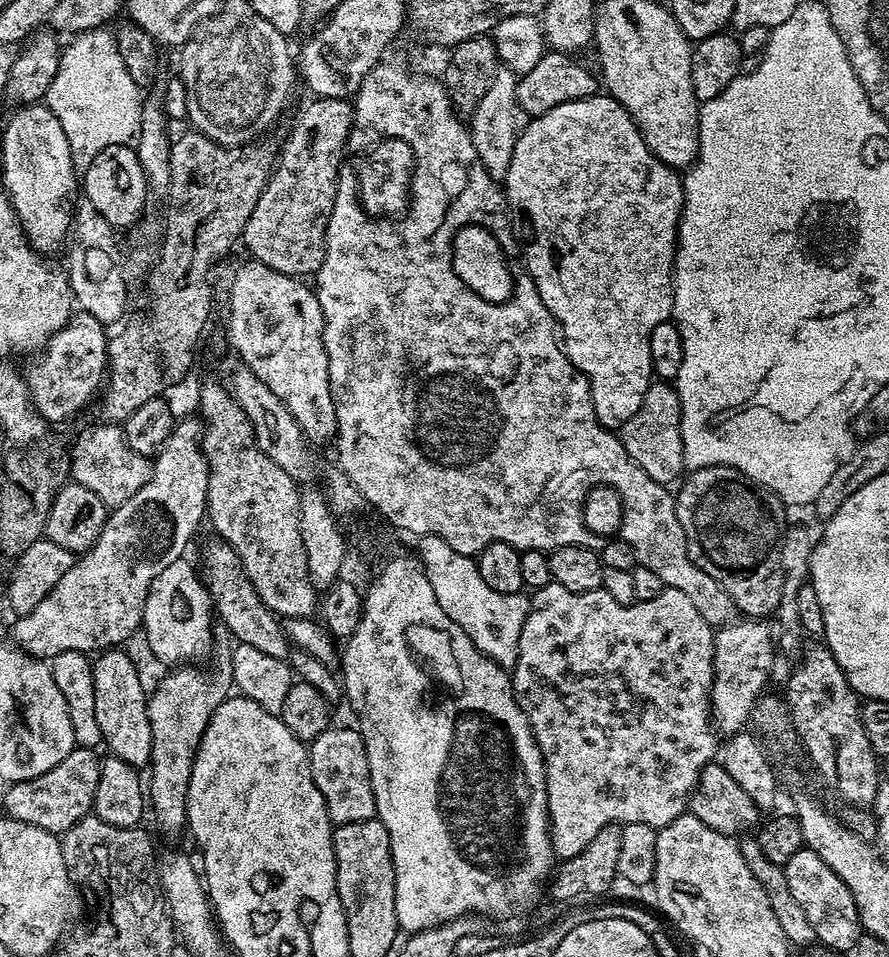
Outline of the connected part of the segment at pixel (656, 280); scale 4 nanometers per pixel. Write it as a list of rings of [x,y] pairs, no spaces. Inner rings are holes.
[[[597,94],[585,100],[566,102],[562,106],[554,106],[546,114],[529,119],[514,146],[510,168],[502,181],[502,187],[513,209],[528,215],[532,223],[532,241],[522,249],[524,265],[528,267],[530,278],[550,314],[556,319],[562,333],[562,347],[569,362],[588,378],[592,391],[592,401],[596,411],[596,419],[609,430],[623,428],[625,422],[638,414],[638,406],[642,406],[642,398],[649,384],[653,383],[652,363],[650,362],[650,334],[654,326],[666,322],[672,316],[672,270],[676,259],[676,242],[680,227],[680,212],[684,208],[684,186],[682,176],[675,168],[668,168],[651,152],[630,118],[630,114],[617,100],[607,94]]]

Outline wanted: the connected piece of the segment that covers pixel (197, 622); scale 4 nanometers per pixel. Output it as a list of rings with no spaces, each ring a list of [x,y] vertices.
[[[188,558],[170,562],[150,586],[144,603],[142,636],[148,639],[148,648],[167,666],[188,666],[209,655],[214,648],[212,636],[214,605],[205,589],[201,573]]]

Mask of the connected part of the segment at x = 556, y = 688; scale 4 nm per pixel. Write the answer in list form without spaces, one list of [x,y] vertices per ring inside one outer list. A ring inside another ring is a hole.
[[[551,583],[535,589],[535,591],[531,593],[528,617],[526,618],[526,622],[522,622],[522,634],[518,638],[518,658],[516,659],[516,664],[510,670],[510,683],[512,686],[512,695],[515,696],[518,706],[522,710],[522,714],[526,714],[526,722],[532,728],[532,737],[544,759],[546,794],[548,795],[548,826],[552,833],[553,853],[555,853],[560,860],[569,860],[570,858],[574,858],[574,854],[582,854],[582,850],[586,850],[586,846],[590,846],[594,834],[598,834],[598,830],[602,830],[604,824],[611,824],[614,818],[620,818],[616,816],[628,816],[624,818],[648,818],[648,815],[664,815],[664,818],[675,818],[685,815],[692,794],[696,791],[696,785],[700,783],[702,770],[706,765],[713,763],[718,756],[718,740],[716,744],[718,733],[712,722],[712,675],[714,674],[715,637],[716,632],[714,631],[713,625],[708,624],[706,618],[702,618],[702,614],[698,614],[698,610],[694,607],[694,602],[690,602],[690,598],[686,598],[686,594],[682,594],[682,590],[665,588],[662,594],[658,594],[658,598],[642,600],[635,604],[614,602],[614,598],[610,598],[610,594],[606,594],[603,587],[595,588],[589,592],[575,592],[574,590],[566,590],[566,586],[558,586],[557,584]],[[652,760],[660,760],[660,772],[652,772]]]

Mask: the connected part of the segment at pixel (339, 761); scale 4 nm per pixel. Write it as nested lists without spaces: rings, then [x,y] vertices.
[[[329,726],[322,734],[318,734],[318,738],[310,741],[308,765],[314,786],[318,786],[326,802],[328,817],[332,819],[333,825],[377,819],[370,762],[364,740],[355,727]]]

